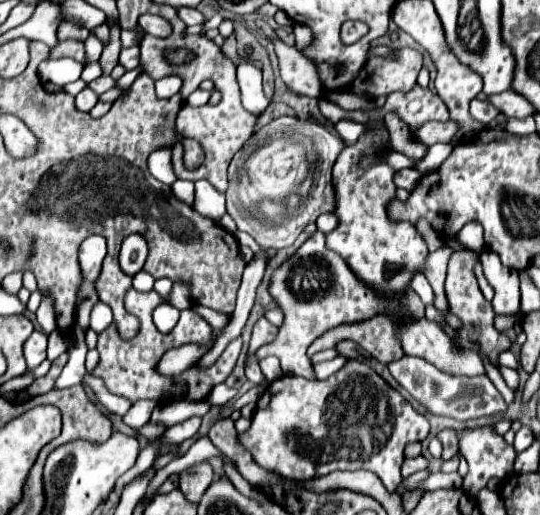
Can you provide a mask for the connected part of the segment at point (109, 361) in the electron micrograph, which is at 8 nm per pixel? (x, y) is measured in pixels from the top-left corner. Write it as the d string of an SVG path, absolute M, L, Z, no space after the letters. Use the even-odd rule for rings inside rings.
M173 283L173 289L169 293L167 299L163 299L157 291L149 291L147 293L138 292L131 287L125 294L124 306L128 313L134 315L141 321L141 331L125 341L119 337L117 329L111 325L109 329L105 329L103 333L99 333L99 341L97 341L97 351L99 351L99 365L95 367L93 375L101 377L107 385L107 389L115 395L121 395L129 401L141 401L141 399L153 399L159 403L169 403L169 401L203 401L205 397L209 397L211 389L219 383L223 383L229 373L233 371L237 357L241 353L241 345L235 345L235 339L225 347L225 351L221 353L219 361L215 361L211 367L206 369L199 369L197 367L190 367L177 377L165 377L159 375L157 363L161 359L161 355L167 349L173 347L181 347L185 343L207 343L211 339L211 325L195 311L191 311L189 307L193 305L189 287L185 283ZM163 301L169 301L171 305L175 305L177 309L187 309L181 311L179 317L179 325L175 325L175 329L171 333L159 333L157 327L153 325L153 309L157 305L161 305Z

